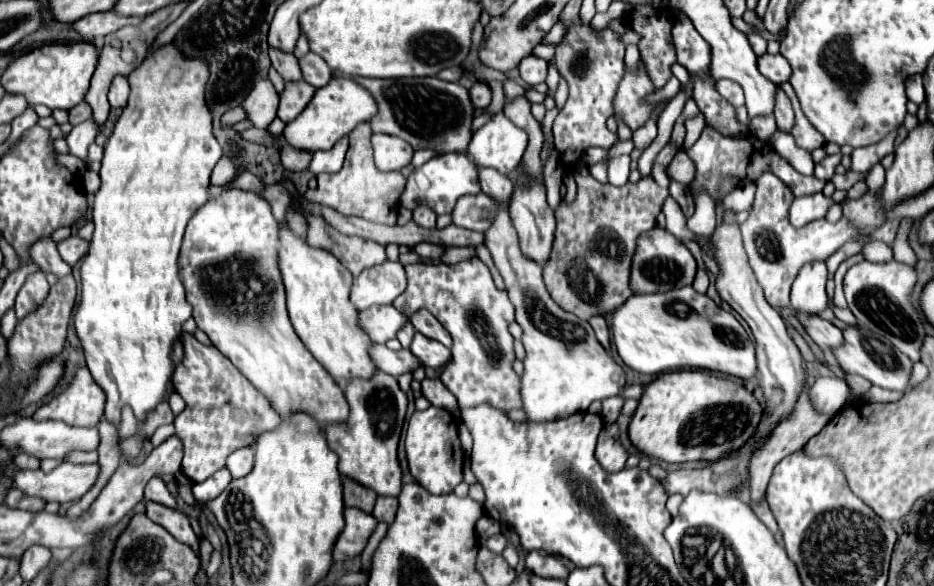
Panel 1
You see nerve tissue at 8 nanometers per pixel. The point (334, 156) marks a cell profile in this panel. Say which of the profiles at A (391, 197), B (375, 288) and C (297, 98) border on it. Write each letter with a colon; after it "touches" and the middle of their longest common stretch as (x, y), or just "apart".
A: touches (342, 163)
B: apart
C: apart

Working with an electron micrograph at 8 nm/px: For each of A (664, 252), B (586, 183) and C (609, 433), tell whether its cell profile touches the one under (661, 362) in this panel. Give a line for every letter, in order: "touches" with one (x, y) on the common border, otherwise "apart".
A: touches (662, 292)
B: touches (620, 305)
C: apart

